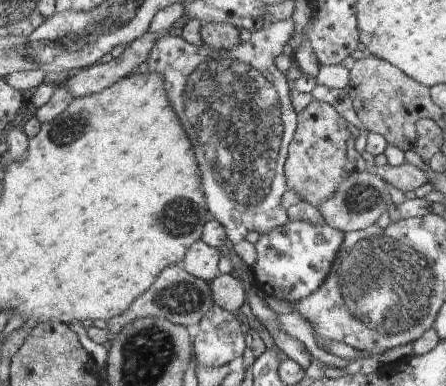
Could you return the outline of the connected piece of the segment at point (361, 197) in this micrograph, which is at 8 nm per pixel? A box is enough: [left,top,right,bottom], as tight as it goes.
[317,173,393,235]

